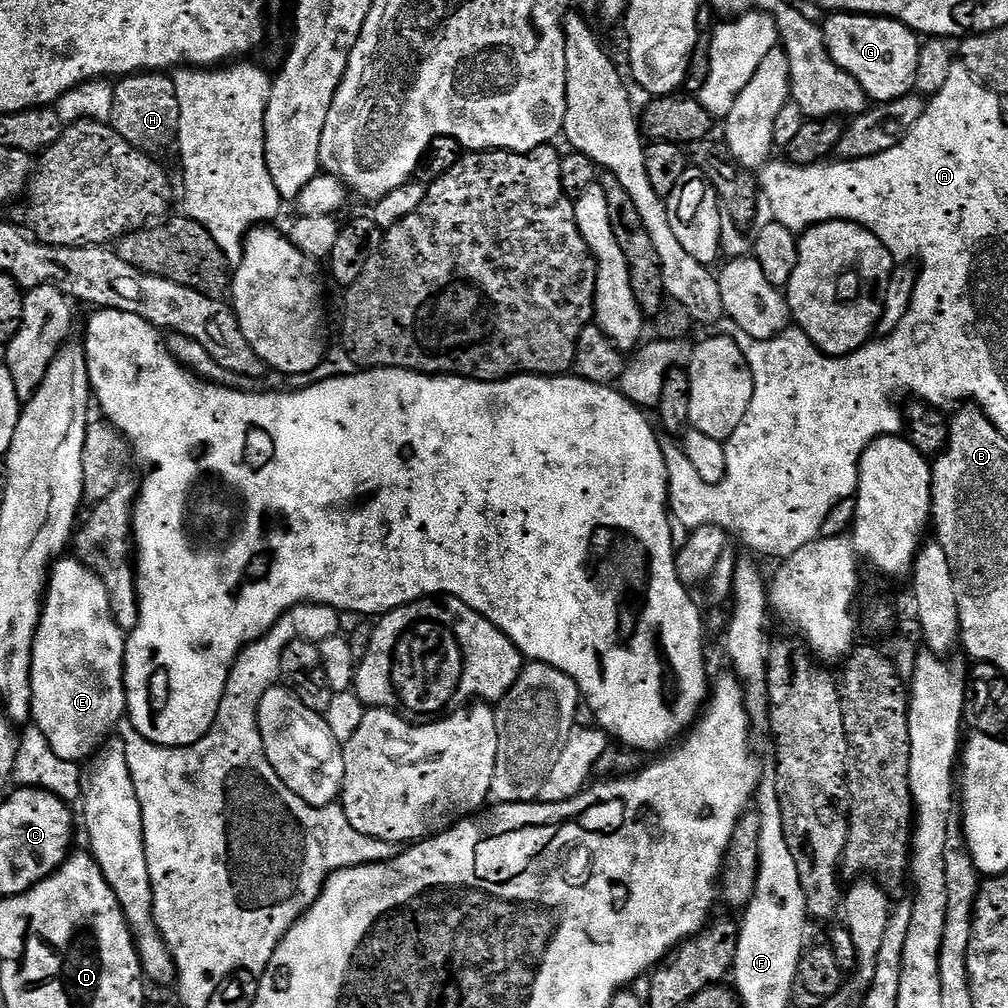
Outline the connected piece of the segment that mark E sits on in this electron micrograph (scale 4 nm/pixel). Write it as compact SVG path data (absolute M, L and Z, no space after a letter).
M75 558L64 559L57 559L52 566L48 577L48 586L44 593L44 607L40 609L40 625L36 631L34 646L32 647L32 720L42 730L42 734L46 736L50 746L53 747L54 754L58 758L83 762L117 731L120 721L125 719L128 706L128 699L124 693L124 646L126 634L113 620L110 598L106 594L104 584L96 577L95 572L91 572L86 565L81 564Z

